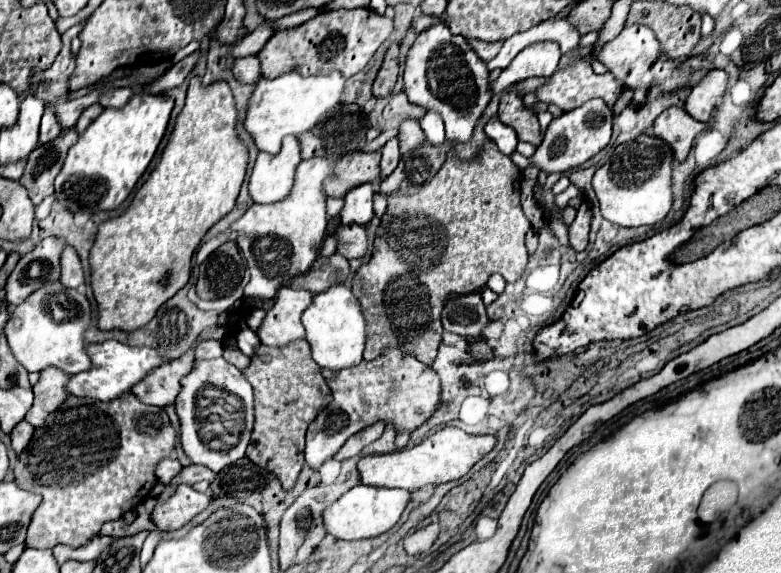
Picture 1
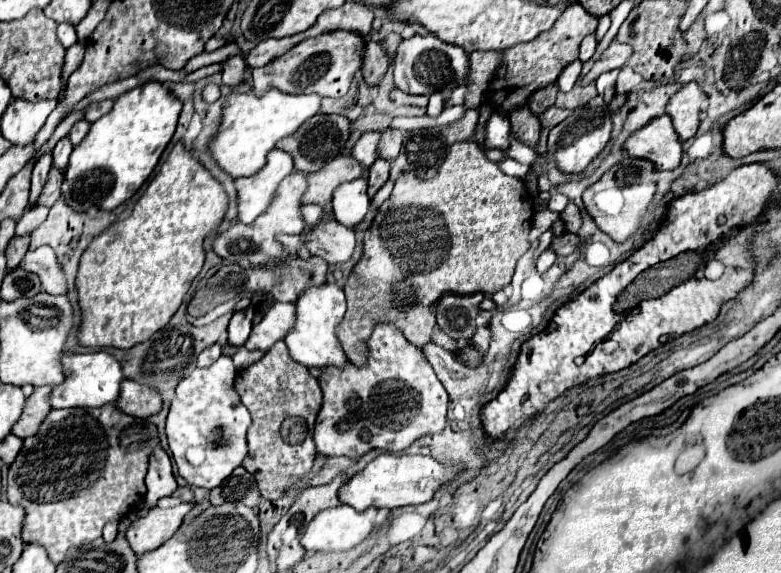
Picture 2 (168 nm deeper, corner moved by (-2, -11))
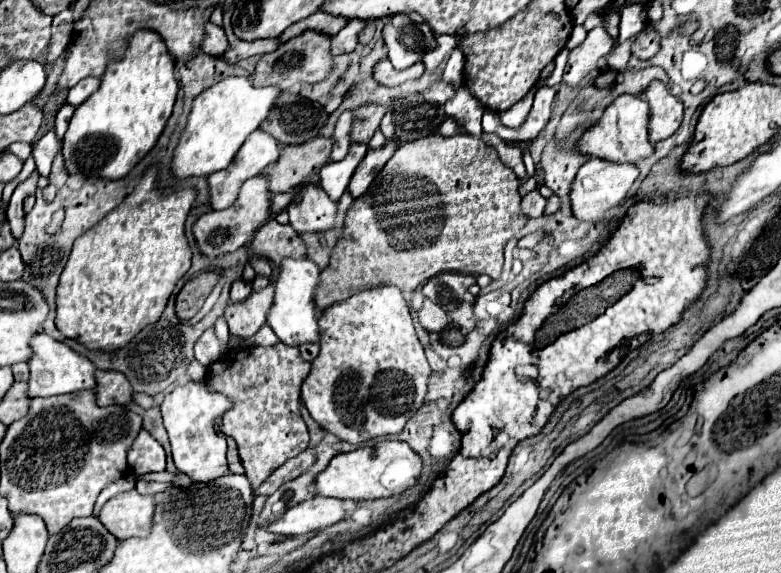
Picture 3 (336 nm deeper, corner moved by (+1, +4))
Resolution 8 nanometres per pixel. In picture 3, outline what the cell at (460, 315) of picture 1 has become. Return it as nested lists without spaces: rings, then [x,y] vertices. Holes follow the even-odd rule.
[[[453,272],[437,274],[423,286],[423,294],[431,302],[439,304],[445,312],[453,312],[461,306],[465,292],[473,284],[475,284],[475,276],[471,274],[453,274]]]

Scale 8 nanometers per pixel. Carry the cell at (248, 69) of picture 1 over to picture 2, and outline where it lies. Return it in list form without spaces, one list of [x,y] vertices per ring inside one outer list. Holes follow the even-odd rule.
[[[234,55],[232,59],[226,59],[222,63],[222,81],[230,87],[236,87],[238,83],[242,83],[244,71],[246,71],[244,59],[240,55]]]

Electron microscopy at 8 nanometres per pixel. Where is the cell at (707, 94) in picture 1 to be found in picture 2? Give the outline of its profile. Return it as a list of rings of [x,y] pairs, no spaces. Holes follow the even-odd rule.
[[[698,83],[684,85],[666,103],[666,115],[670,115],[678,139],[688,141],[696,135],[700,125],[700,111],[706,105],[706,95]]]

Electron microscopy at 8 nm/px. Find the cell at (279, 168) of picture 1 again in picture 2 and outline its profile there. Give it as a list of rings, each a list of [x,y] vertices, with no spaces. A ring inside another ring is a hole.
[[[272,149],[266,157],[266,165],[258,173],[236,179],[234,187],[238,193],[238,221],[252,223],[272,201],[272,193],[276,191],[278,183],[292,171],[292,157],[286,151]]]

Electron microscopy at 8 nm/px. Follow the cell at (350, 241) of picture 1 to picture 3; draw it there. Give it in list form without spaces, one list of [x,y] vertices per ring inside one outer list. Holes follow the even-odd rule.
[[[303,186],[297,194],[299,202],[293,202],[287,212],[295,232],[321,234],[335,226],[337,204],[317,186]]]

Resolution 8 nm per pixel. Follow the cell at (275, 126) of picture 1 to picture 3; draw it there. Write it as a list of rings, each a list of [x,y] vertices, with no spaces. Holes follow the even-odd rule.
[[[229,76],[209,90],[201,92],[191,108],[187,128],[181,134],[179,146],[173,156],[173,172],[179,178],[187,176],[209,176],[217,170],[227,168],[233,162],[233,156],[239,152],[241,144],[251,132],[255,132],[263,120],[267,120],[273,104],[281,96],[281,88],[267,86],[255,88],[251,78]]]

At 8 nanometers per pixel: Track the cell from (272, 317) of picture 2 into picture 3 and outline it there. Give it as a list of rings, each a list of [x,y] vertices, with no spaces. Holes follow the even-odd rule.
[[[267,286],[259,292],[251,292],[251,296],[241,304],[229,302],[225,308],[229,332],[241,338],[257,334],[259,328],[265,326],[265,314],[269,314],[271,306],[273,306],[273,286]]]

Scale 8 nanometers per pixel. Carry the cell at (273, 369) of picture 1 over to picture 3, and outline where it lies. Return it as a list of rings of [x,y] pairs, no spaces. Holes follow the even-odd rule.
[[[281,342],[269,348],[255,346],[255,348],[245,348],[237,352],[231,350],[209,368],[209,388],[213,388],[215,392],[227,394],[233,400],[233,408],[221,420],[221,430],[227,436],[235,438],[241,462],[245,466],[245,474],[253,488],[259,488],[259,484],[263,484],[269,474],[273,474],[285,460],[301,454],[309,444],[309,432],[299,410],[299,398],[301,398],[299,390],[309,370],[311,370],[311,364],[299,356],[299,348],[285,346]]]

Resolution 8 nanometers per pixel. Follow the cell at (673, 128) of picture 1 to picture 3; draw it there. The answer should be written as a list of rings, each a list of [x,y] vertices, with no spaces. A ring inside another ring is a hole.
[[[619,96],[607,106],[601,120],[581,136],[579,150],[613,162],[637,162],[639,158],[649,158],[655,152],[653,142],[649,140],[649,102],[643,96]]]

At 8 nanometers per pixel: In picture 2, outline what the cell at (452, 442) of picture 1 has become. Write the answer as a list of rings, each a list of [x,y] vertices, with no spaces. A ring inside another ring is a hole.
[[[382,453],[374,461],[370,461],[360,473],[350,477],[348,483],[344,483],[338,491],[338,499],[344,505],[356,507],[356,511],[362,511],[366,507],[376,509],[396,509],[406,505],[420,505],[434,497],[434,493],[446,485],[446,481],[454,479],[458,475],[456,467],[448,467],[444,463],[438,463],[436,459],[428,455],[390,455]]]

